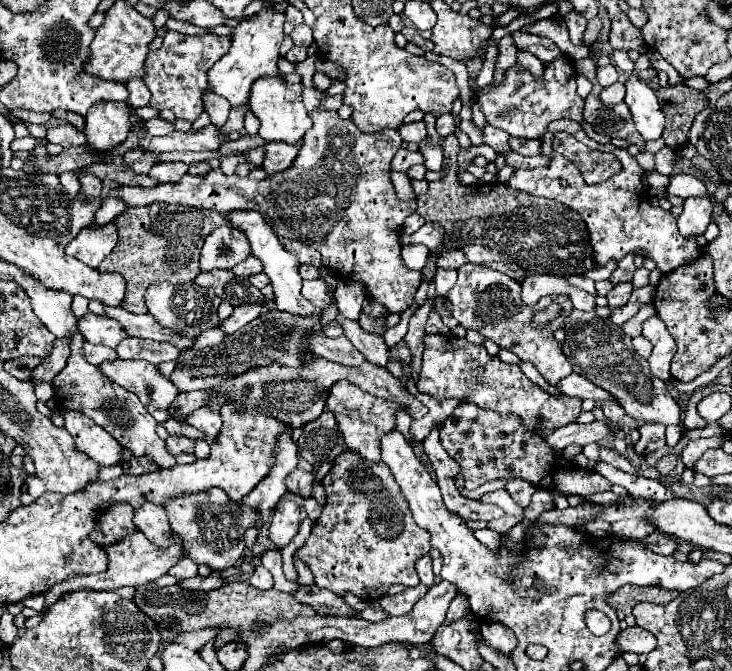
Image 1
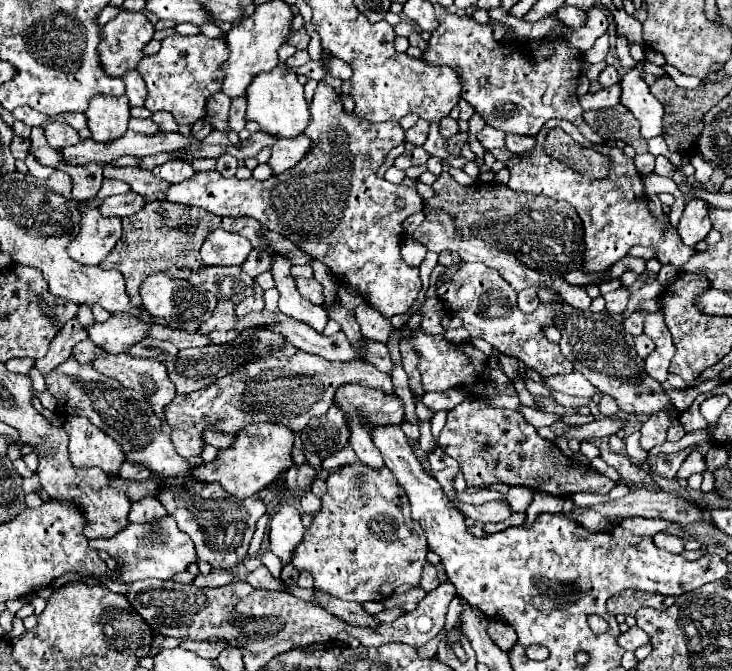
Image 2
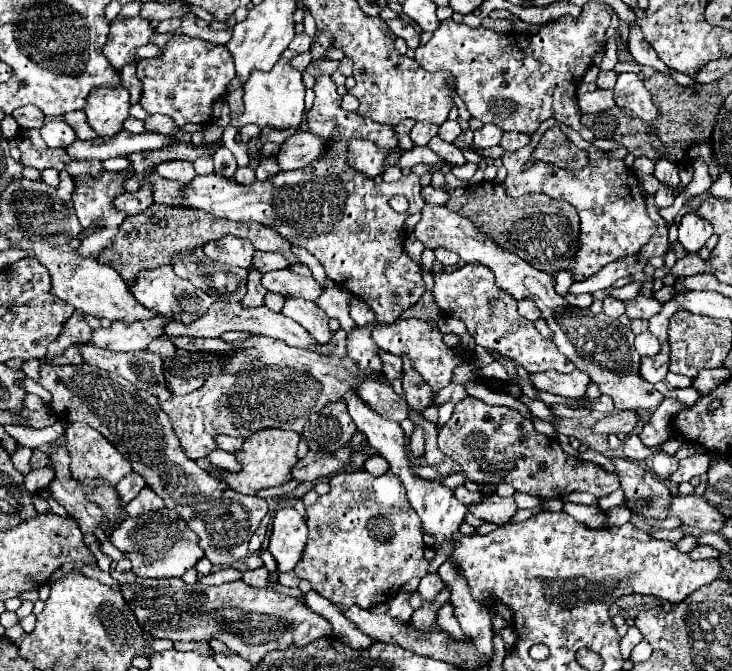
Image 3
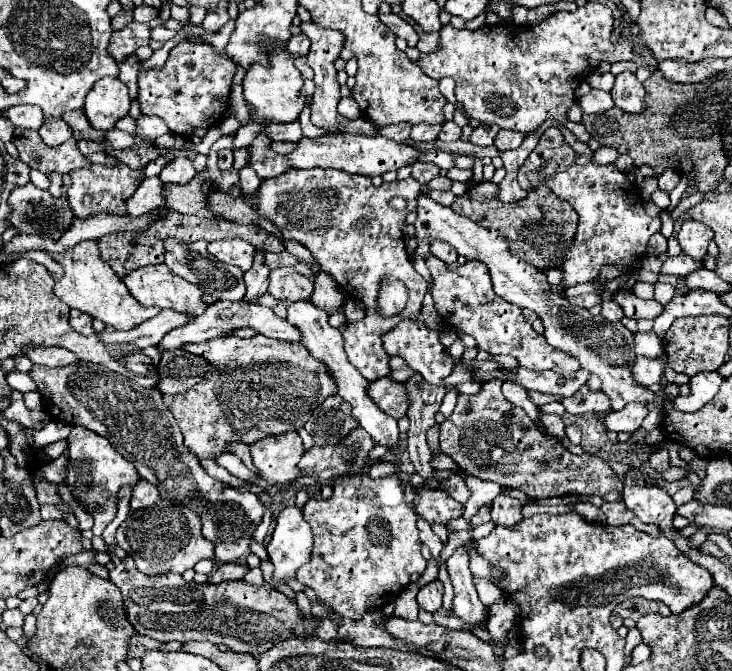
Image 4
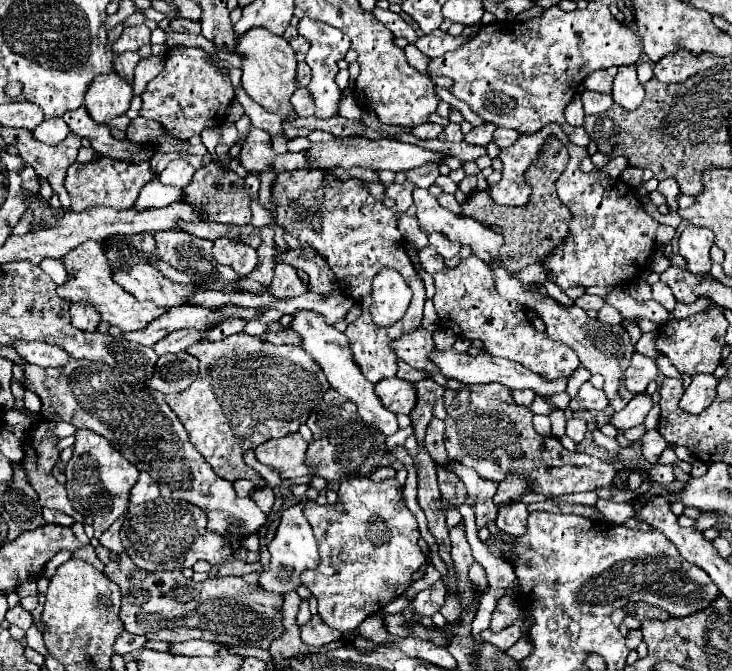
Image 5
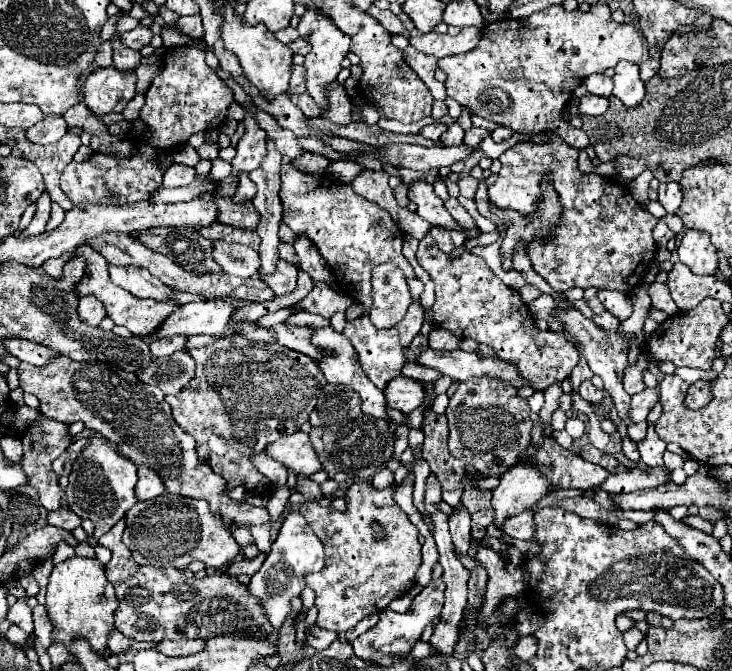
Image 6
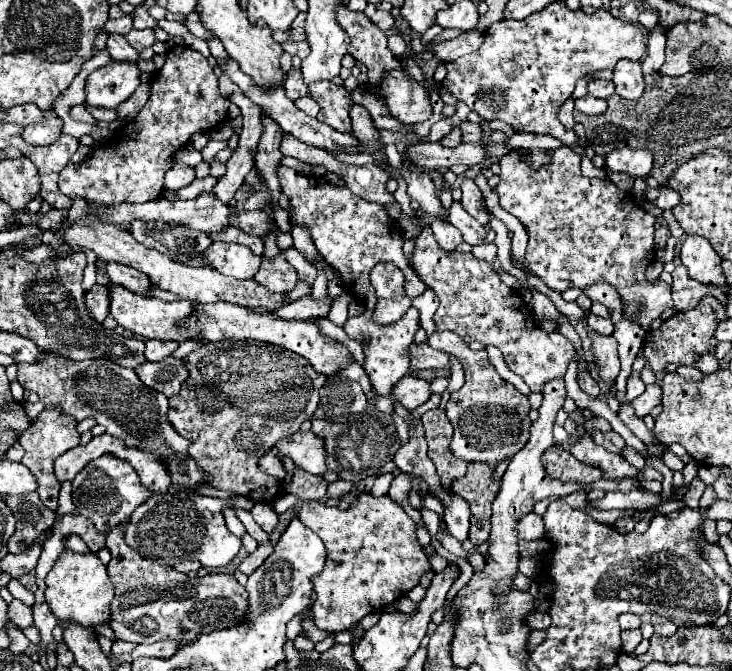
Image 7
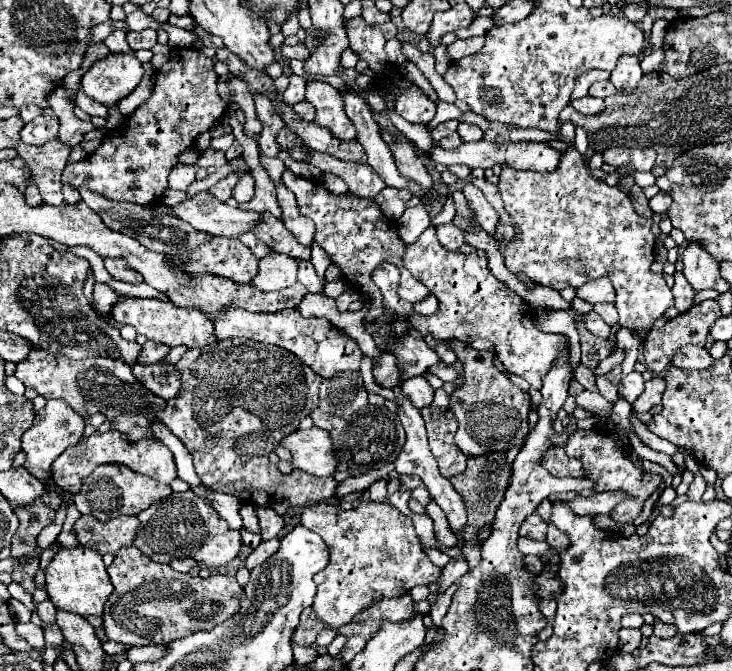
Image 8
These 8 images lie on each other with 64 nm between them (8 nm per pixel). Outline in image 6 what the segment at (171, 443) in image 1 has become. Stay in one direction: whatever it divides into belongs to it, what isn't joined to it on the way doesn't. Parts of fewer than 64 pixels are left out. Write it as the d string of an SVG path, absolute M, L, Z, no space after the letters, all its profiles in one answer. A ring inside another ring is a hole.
M228 336L228 340L214 340L204 348L188 352L196 360L196 376L176 396L168 398L176 424L196 440L196 454L200 462L208 464L222 476L228 488L244 486L254 496L268 498L272 494L270 480L262 476L250 462L250 456L264 452L268 444L284 434L294 434L306 422L314 408L320 388L326 384L324 374L312 360L300 352L280 348L278 344L260 344L244 340L244 336Z

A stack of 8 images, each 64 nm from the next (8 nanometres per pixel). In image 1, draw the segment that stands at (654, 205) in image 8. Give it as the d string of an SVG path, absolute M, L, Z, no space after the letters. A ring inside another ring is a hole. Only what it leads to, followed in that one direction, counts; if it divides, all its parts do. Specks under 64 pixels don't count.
M662 148L660 152L656 152L656 172L670 176L672 174L672 166L674 166L674 156L676 152L672 148Z

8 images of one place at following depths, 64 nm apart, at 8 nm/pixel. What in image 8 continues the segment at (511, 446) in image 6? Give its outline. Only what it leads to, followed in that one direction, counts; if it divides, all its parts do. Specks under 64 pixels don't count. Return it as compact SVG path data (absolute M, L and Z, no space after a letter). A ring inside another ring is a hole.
M456 340L446 342L464 362L464 384L452 394L450 410L458 420L456 444L464 454L484 454L496 450L510 450L528 436L528 412L530 396L528 392L514 386L502 372L492 364L492 352L478 352L468 344Z

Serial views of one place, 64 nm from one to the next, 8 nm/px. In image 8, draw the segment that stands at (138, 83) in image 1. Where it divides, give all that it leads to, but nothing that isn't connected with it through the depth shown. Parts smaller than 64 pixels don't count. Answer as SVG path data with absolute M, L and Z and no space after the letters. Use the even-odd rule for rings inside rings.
M114 30L106 40L104 44L108 46L108 50L112 54L132 54L132 50L128 48L126 44L126 32L124 30Z

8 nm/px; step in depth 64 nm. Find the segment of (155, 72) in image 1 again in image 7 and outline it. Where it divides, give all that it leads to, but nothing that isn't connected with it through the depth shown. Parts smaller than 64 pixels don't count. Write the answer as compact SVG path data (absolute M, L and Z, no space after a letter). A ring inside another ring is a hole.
M172 46L166 54L164 66L156 72L152 80L152 96L144 104L142 112L136 114L134 120L126 123L116 136L116 144L96 148L84 162L70 162L60 172L60 192L66 196L82 196L86 200L96 200L102 204L120 204L120 202L150 202L162 196L164 192L164 174L174 166L172 156L190 142L190 136L196 132L208 132L210 128L222 124L228 118L230 100L220 96L218 92L218 76L214 74L208 60L188 48L188 46Z

